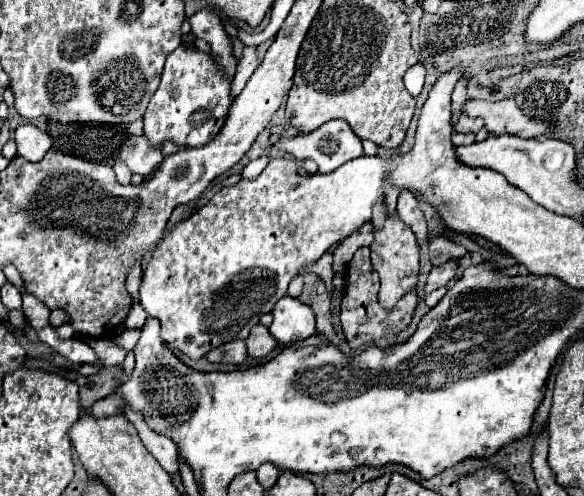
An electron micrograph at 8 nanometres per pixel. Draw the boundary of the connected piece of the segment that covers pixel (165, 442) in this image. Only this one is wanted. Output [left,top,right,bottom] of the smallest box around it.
[126,412,180,474]

